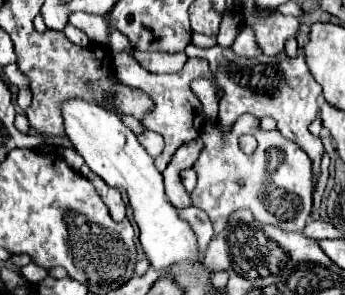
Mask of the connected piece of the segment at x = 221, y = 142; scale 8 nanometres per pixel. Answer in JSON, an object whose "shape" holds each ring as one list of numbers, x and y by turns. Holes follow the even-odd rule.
{"shape":[[250,113,242,115,230,127,230,131,218,127,218,121,208,121,206,127,202,127,200,137,204,141,204,147,198,161,194,163,198,185,190,197,192,205,208,213,216,235,226,229,228,217,238,209,250,209,254,219,260,223,276,225,286,233,304,231,312,209,312,169,310,159,296,143,284,139,280,131,264,131,260,127,260,121],[244,133,250,133,258,139,258,147,250,157,246,157,236,143]]}

